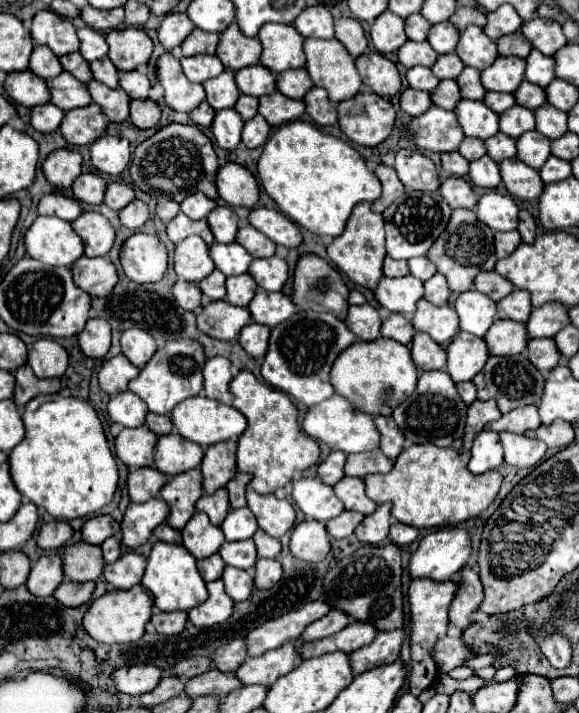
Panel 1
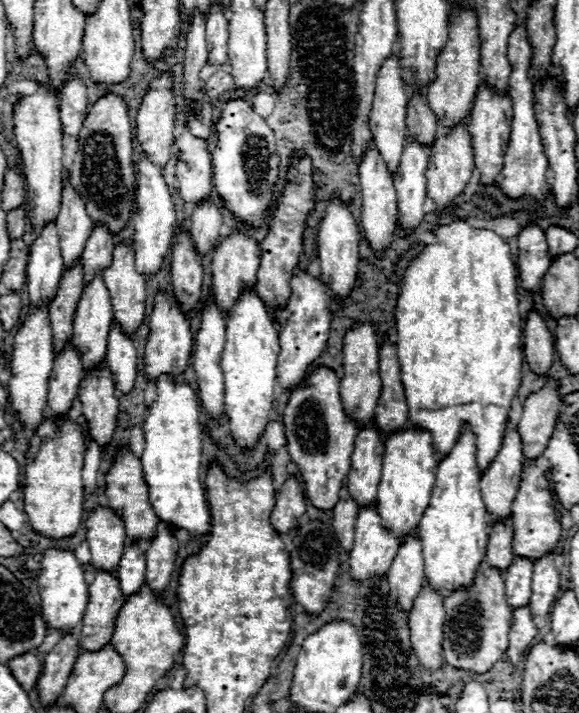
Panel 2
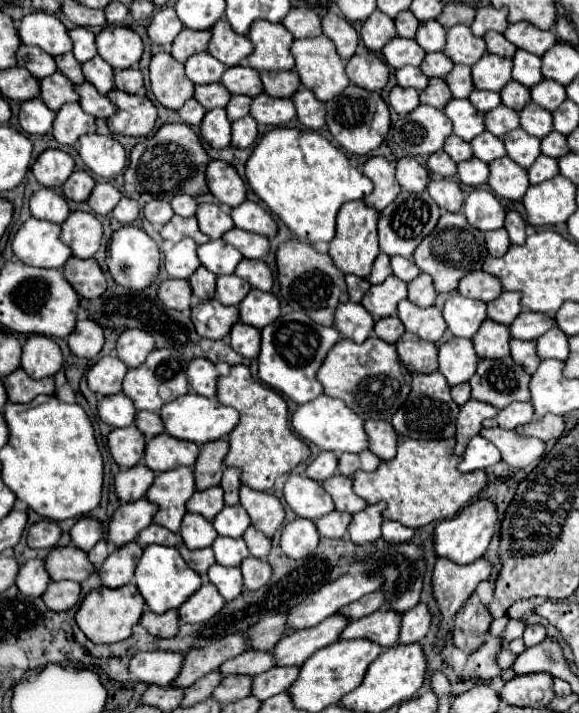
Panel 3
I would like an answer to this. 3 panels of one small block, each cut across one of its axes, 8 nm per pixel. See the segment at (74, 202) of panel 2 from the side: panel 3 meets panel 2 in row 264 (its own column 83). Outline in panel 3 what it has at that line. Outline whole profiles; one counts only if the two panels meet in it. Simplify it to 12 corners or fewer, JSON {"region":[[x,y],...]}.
{"region":[[102,56],[84,62],[86,80],[108,94],[114,70]]}

